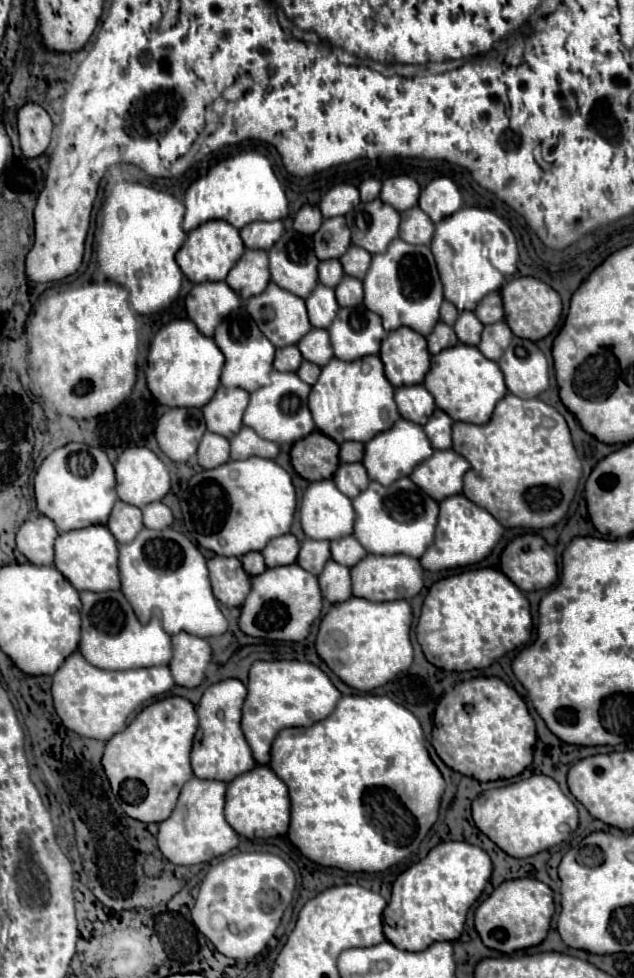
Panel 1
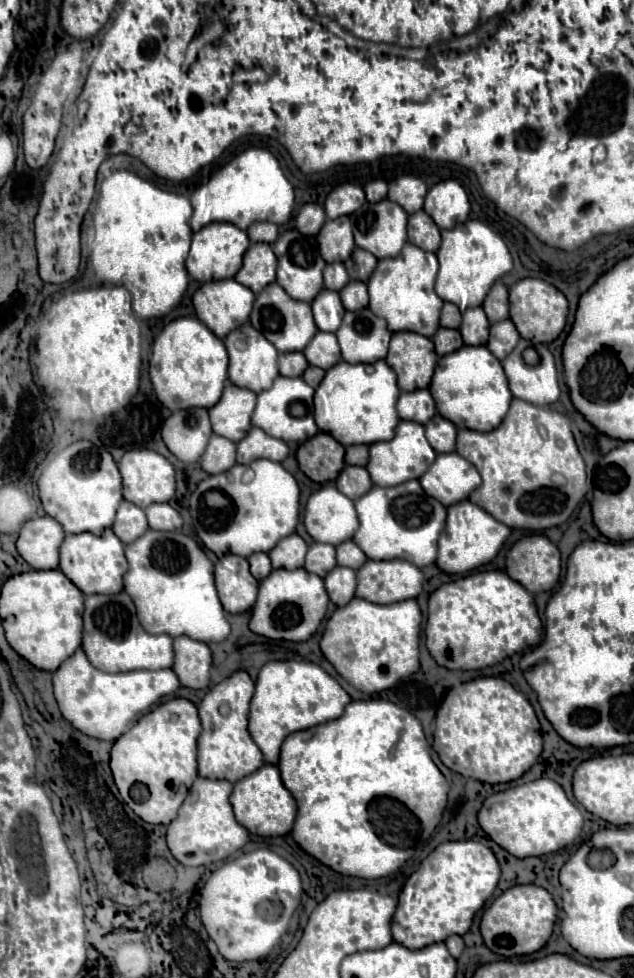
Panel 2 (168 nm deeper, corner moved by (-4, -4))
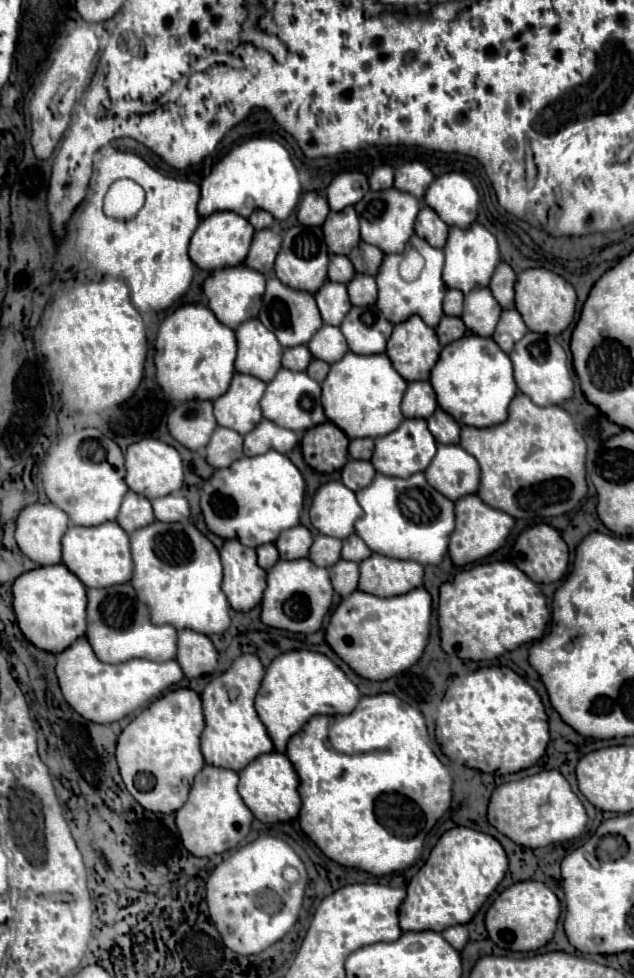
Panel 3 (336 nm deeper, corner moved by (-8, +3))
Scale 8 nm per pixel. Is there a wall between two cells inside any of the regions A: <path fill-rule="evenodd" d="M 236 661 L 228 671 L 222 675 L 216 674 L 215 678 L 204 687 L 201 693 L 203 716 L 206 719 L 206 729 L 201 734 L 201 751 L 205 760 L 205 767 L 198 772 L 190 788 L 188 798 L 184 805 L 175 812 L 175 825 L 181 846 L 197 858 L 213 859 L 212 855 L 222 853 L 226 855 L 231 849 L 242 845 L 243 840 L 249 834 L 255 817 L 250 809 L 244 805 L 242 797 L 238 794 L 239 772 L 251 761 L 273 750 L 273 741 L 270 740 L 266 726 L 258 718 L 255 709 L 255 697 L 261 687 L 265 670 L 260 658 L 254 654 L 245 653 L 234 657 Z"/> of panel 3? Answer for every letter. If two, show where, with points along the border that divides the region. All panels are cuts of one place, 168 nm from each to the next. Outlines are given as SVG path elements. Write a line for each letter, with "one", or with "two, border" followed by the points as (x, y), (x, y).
A: two, border (205, 764), (231, 768), (238, 772)

